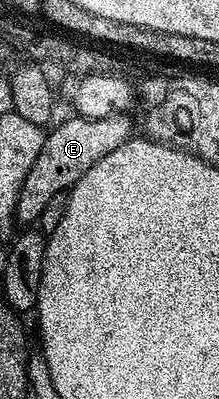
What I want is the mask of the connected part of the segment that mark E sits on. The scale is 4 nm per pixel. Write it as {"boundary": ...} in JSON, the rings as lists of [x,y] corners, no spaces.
{"boundary":[[[128,115],[108,116],[107,118],[99,118],[98,120],[86,120],[84,118],[72,118],[73,120],[65,120],[53,133],[45,136],[42,150],[39,152],[39,158],[35,160],[34,166],[27,173],[27,182],[23,182],[23,190],[19,190],[19,202],[17,203],[16,219],[22,220],[25,226],[32,225],[32,220],[37,220],[49,208],[49,203],[56,198],[57,195],[68,193],[75,182],[79,182],[79,178],[83,178],[83,174],[87,174],[87,170],[91,170],[91,166],[95,166],[95,162],[99,162],[99,158],[107,158],[107,154],[111,154],[111,150],[115,150],[119,146],[123,146],[123,142],[127,142],[134,135],[133,124],[129,121]]]}

